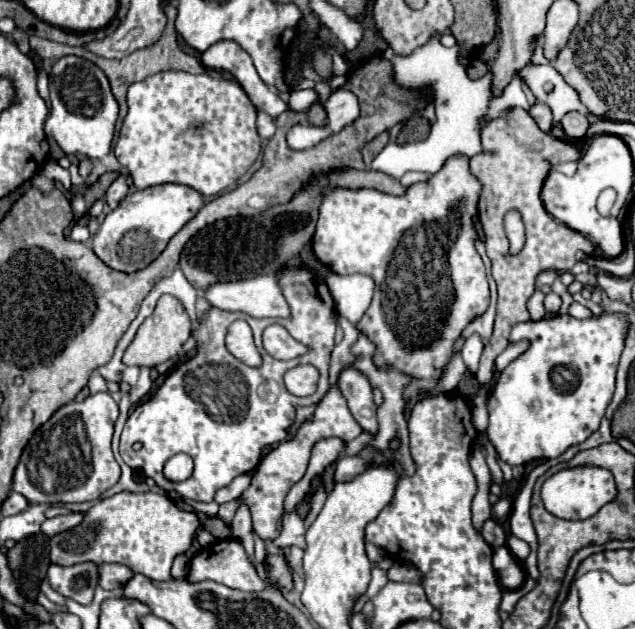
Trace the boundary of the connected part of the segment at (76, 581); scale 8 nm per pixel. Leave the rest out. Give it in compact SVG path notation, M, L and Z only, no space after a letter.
M92 561L70 565L70 567L50 565L48 579L50 585L64 597L78 601L80 605L88 605L94 597L94 589L98 587L100 565Z

